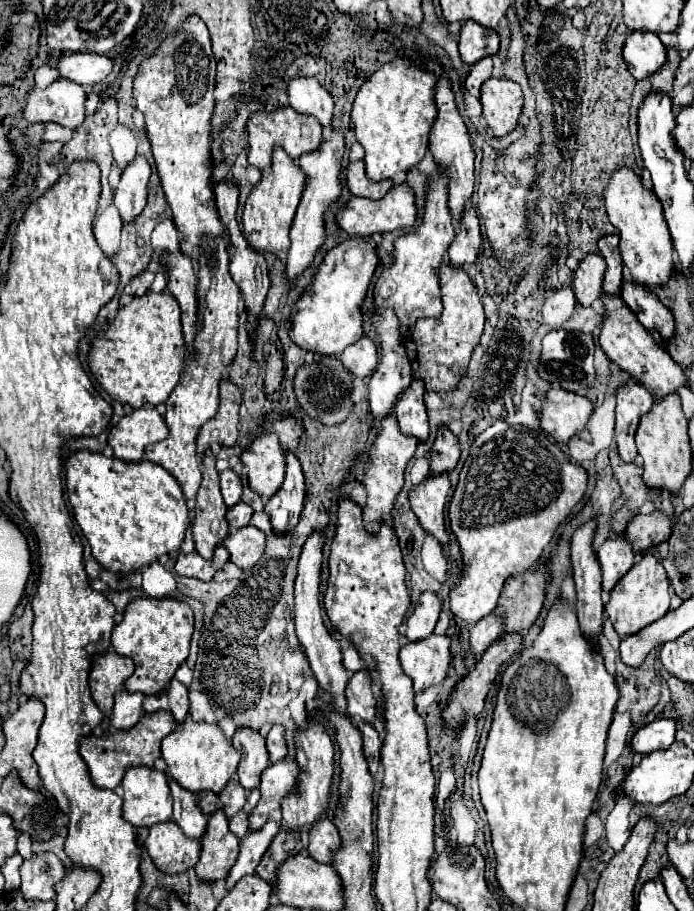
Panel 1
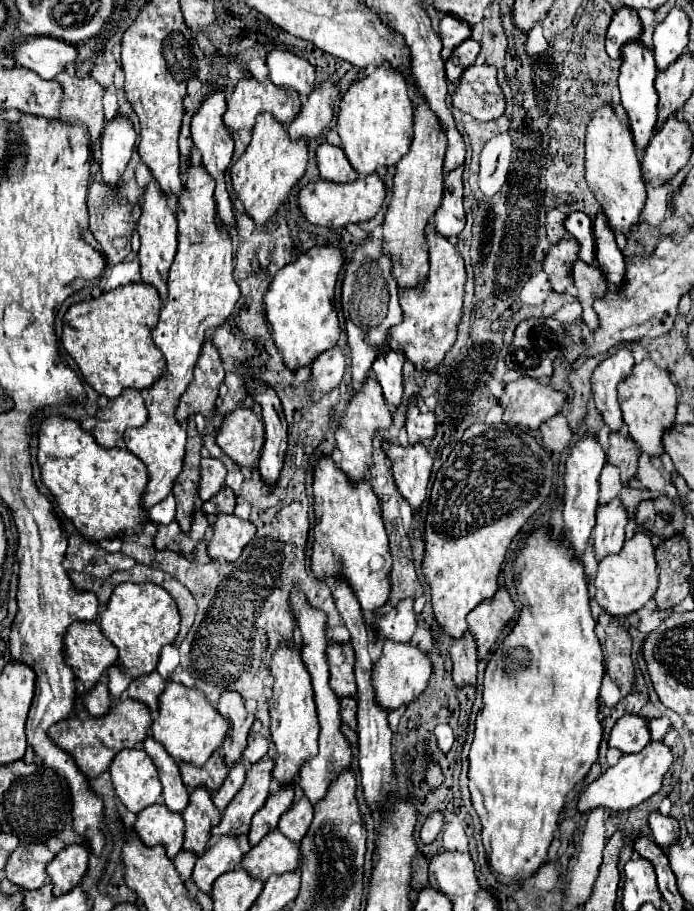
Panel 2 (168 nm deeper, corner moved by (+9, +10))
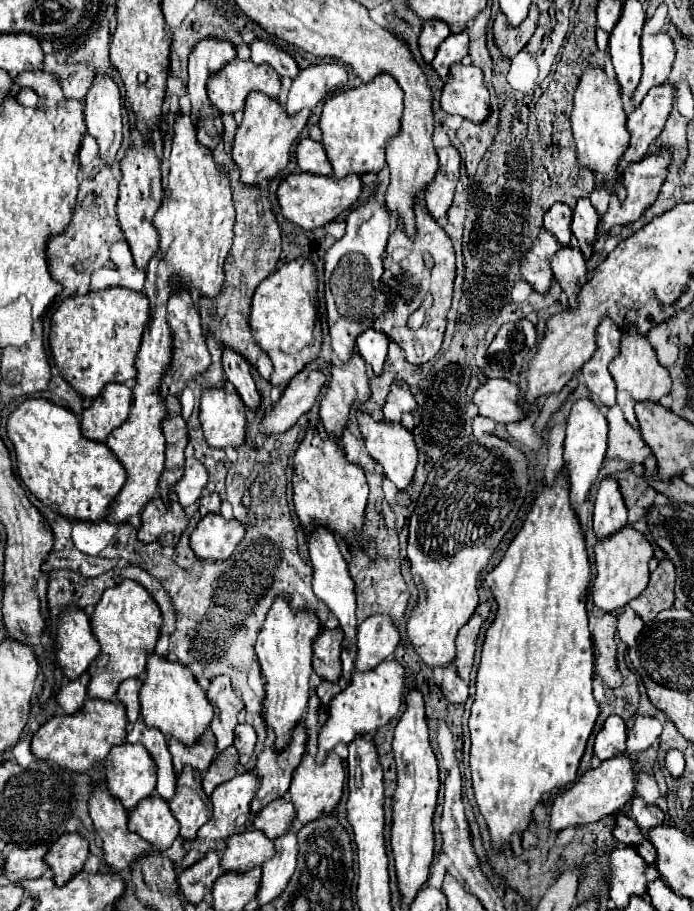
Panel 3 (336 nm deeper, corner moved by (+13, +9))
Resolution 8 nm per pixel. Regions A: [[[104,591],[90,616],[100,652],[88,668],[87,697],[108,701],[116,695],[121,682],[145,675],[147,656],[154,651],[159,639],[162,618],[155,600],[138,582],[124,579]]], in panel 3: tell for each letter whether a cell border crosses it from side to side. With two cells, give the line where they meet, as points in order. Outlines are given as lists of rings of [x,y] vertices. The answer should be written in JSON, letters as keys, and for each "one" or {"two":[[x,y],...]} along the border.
{"A":"one"}

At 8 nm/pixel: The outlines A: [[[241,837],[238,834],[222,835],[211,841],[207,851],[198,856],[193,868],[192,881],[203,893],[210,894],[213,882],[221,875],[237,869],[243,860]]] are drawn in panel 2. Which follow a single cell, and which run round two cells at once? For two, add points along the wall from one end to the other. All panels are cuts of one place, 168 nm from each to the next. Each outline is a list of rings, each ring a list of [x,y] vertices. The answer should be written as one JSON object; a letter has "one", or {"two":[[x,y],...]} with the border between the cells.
{"A":"one"}

